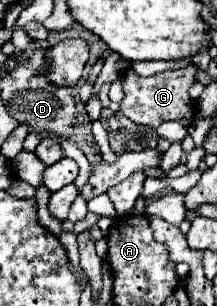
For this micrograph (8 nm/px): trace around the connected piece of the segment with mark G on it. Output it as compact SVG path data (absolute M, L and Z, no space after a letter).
M191 64L187 68L161 72L161 74L143 78L143 76L137 76L133 68L127 68L121 76L123 92L125 92L125 98L121 100L121 108L119 108L121 114L125 114L129 120L137 124L147 124L151 128L157 128L163 120L175 120L175 122L181 122L183 126L189 126L193 122L195 106L187 90L195 82L195 72L197 72L197 67Z

